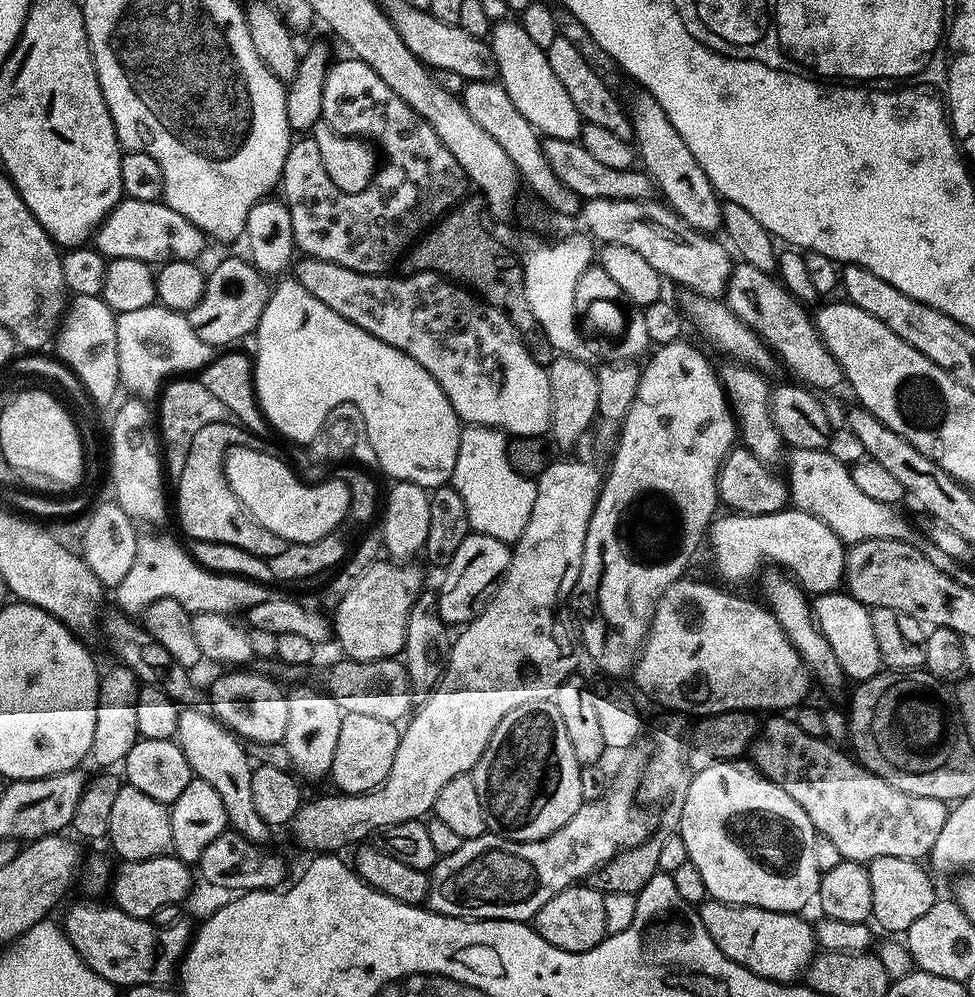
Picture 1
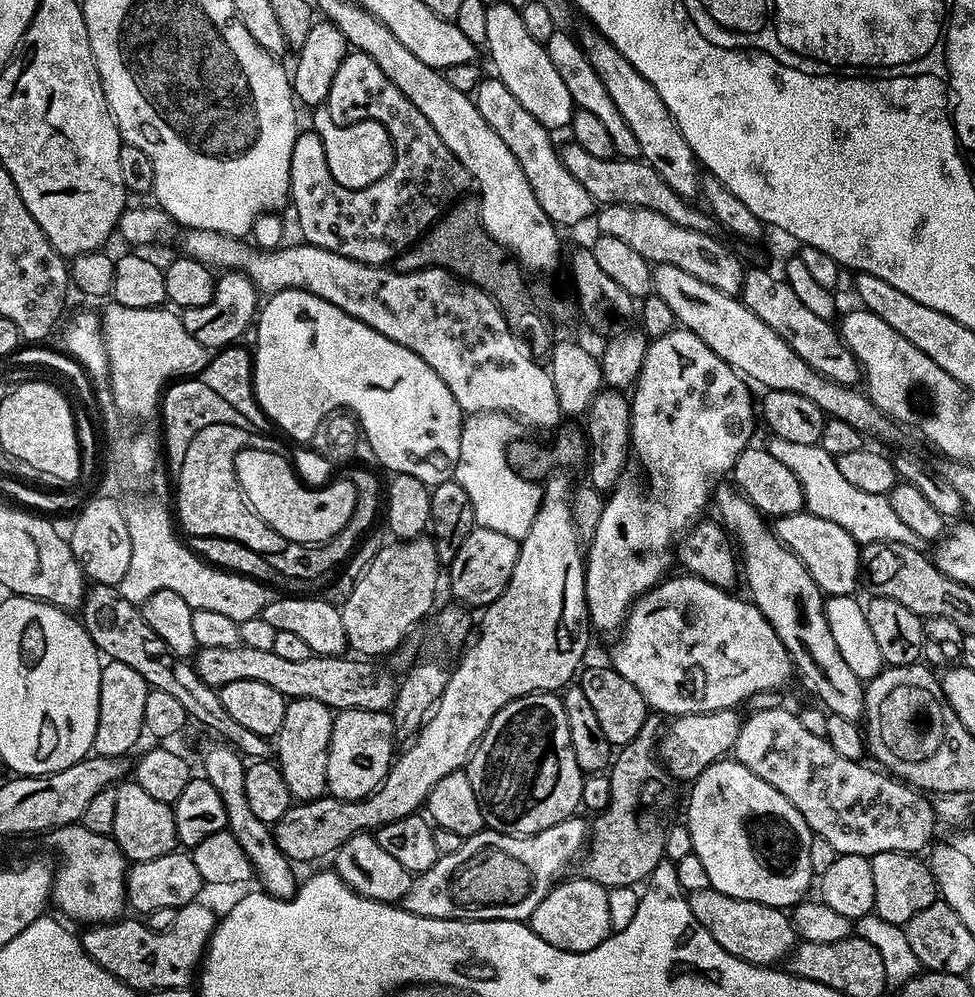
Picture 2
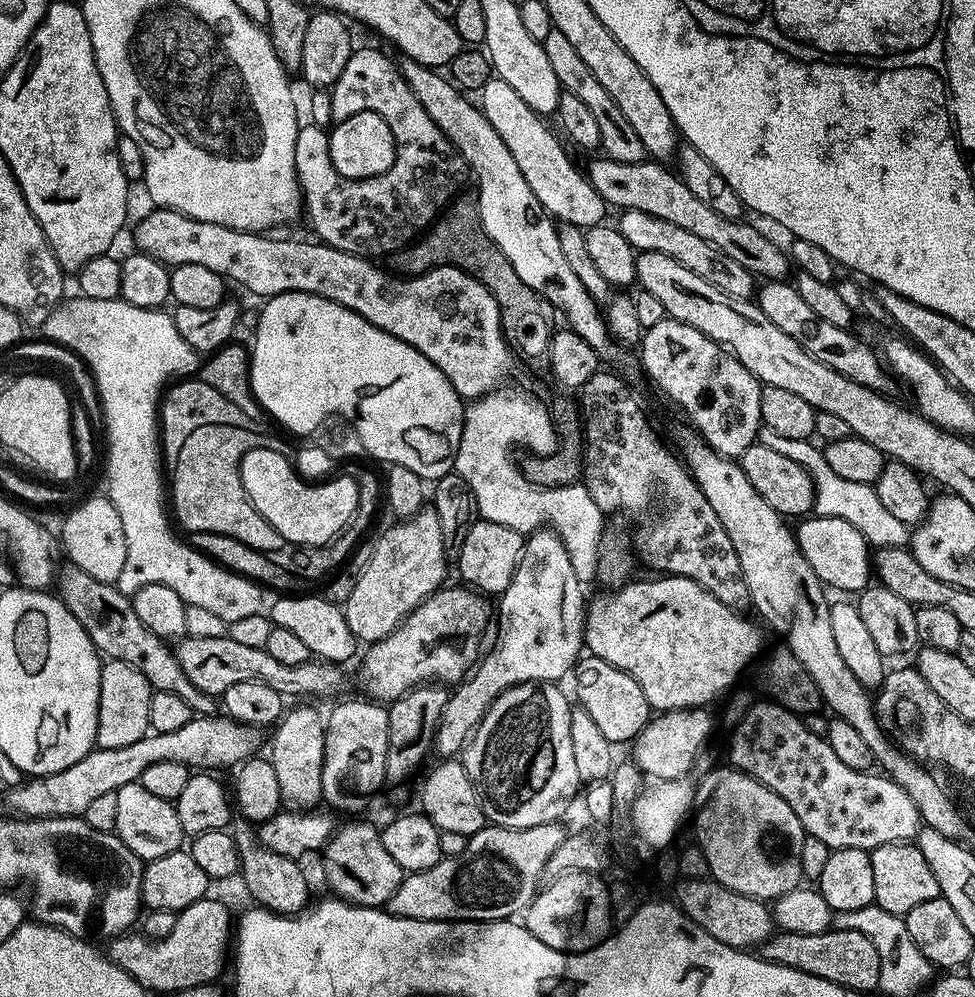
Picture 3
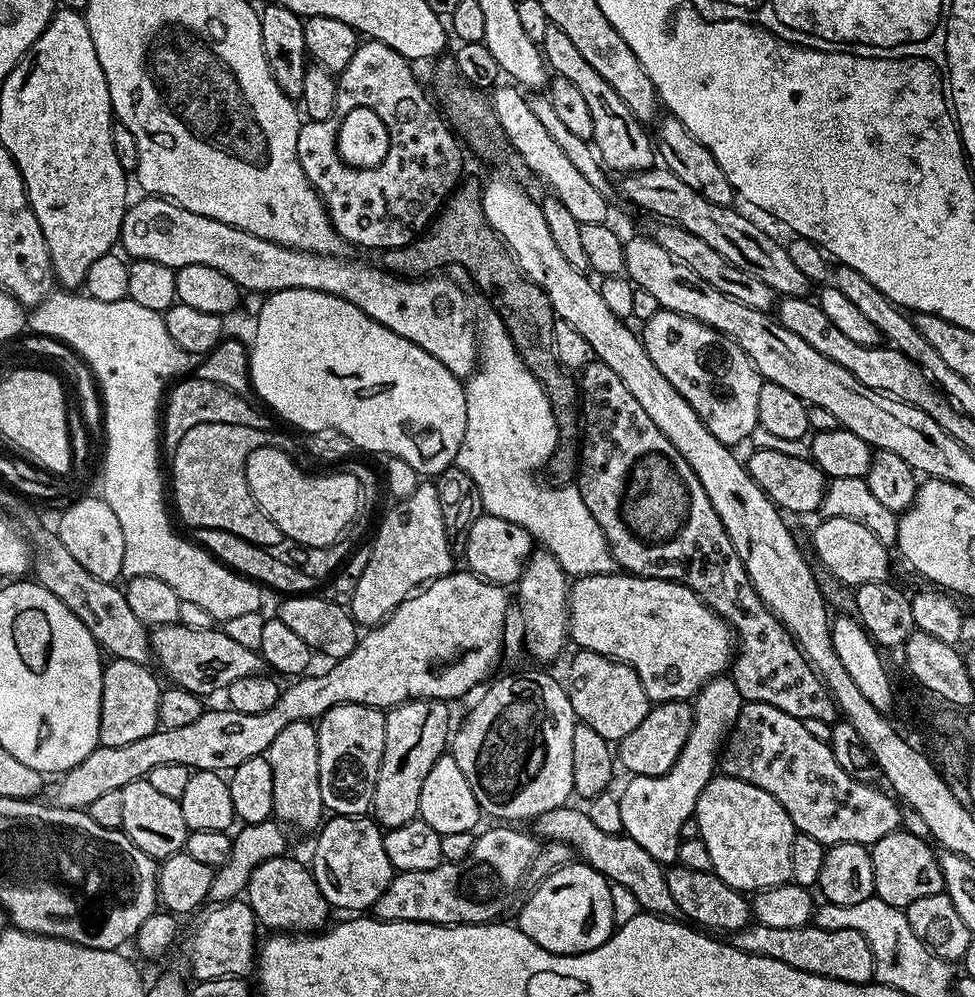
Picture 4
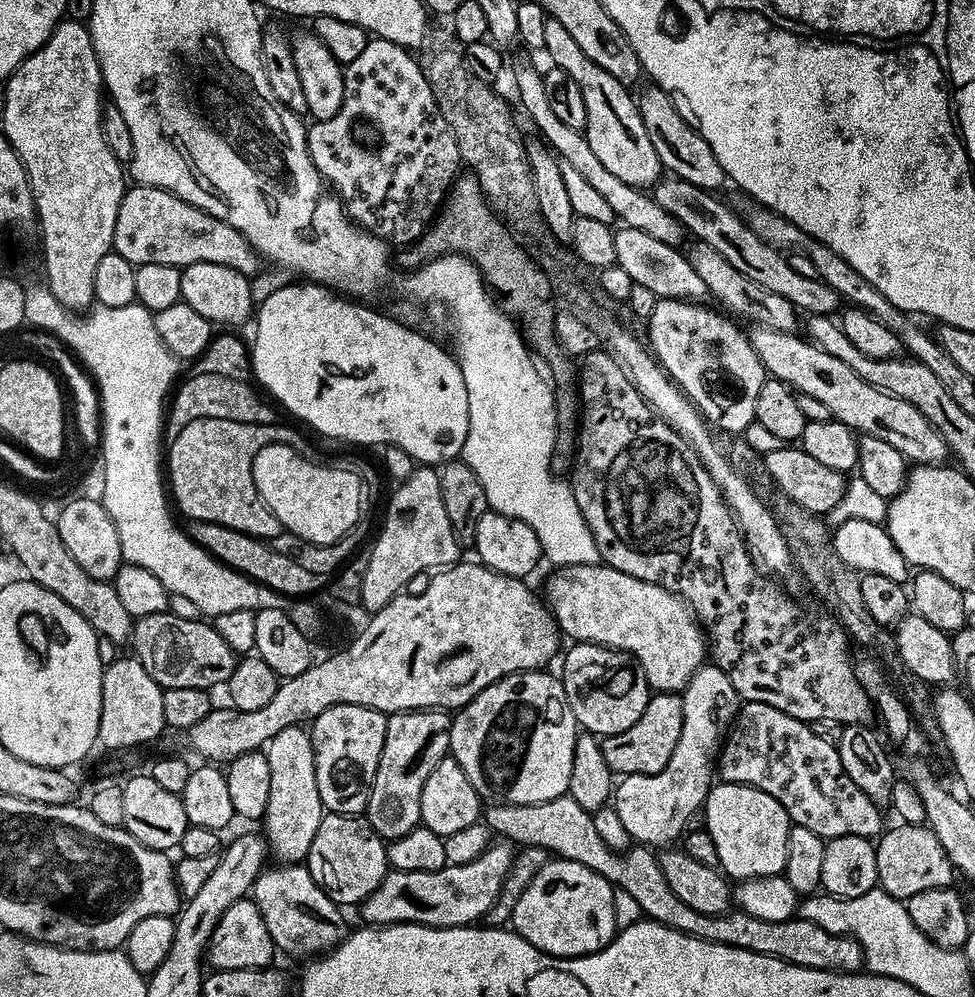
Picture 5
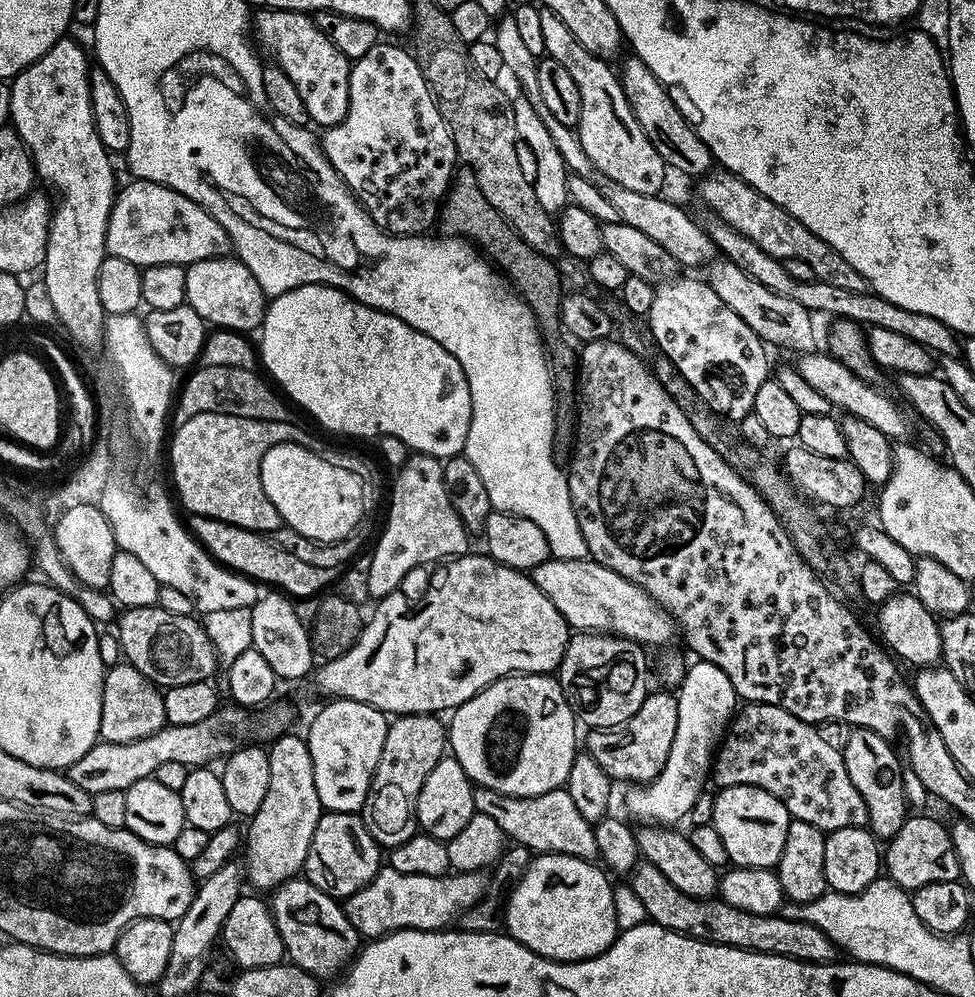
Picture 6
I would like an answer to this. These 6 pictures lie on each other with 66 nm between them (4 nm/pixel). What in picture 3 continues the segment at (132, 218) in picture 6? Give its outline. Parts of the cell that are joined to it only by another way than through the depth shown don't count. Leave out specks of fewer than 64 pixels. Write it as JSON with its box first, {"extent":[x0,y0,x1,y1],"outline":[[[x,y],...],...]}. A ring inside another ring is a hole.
{"extent":[135,207,514,402],"outline":[[[157,207],[156,212],[144,216],[136,224],[135,247],[162,260],[169,266],[184,263],[194,263],[209,267],[214,274],[223,276],[225,281],[241,284],[248,292],[253,292],[259,298],[277,296],[287,292],[309,292],[322,298],[330,298],[366,318],[378,330],[386,330],[402,342],[414,346],[454,386],[461,400],[471,402],[488,395],[489,392],[499,389],[508,372],[508,367],[514,361],[513,349],[509,348],[508,340],[504,336],[504,327],[500,321],[498,302],[482,282],[478,282],[468,272],[463,272],[454,264],[447,264],[441,268],[431,268],[420,276],[397,276],[391,271],[379,268],[379,263],[354,253],[343,252],[331,248],[323,242],[311,244],[308,240],[271,240],[271,235],[243,232],[237,228],[218,226],[214,222],[202,222],[189,216],[183,216],[170,208]]]}

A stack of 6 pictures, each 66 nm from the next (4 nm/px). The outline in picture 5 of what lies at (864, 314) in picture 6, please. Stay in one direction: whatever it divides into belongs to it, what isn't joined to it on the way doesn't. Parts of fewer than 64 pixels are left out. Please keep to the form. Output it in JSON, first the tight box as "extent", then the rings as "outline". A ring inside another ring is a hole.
{"extent":[654,178,841,316],"outline":[[[664,178],[655,185],[654,195],[658,206],[674,218],[689,233],[693,232],[696,240],[706,242],[706,246],[714,246],[730,266],[735,266],[746,278],[754,278],[758,286],[766,286],[766,290],[774,290],[786,302],[790,302],[801,313],[811,316],[832,316],[841,307],[840,295],[832,289],[825,280],[819,276],[806,278],[797,274],[788,261],[788,256],[774,246],[770,246],[749,226],[747,219],[735,216],[722,201],[719,195],[713,194],[709,189],[699,188],[690,182],[679,178]],[[668,179],[668,180],[667,180]],[[837,307],[837,308],[836,308]],[[836,308],[836,309],[835,309]]]}

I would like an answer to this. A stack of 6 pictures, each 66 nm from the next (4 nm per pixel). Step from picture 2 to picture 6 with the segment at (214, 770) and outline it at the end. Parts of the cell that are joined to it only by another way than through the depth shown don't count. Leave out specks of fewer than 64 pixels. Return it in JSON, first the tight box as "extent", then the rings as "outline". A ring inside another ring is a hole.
{"extent":[271,878,362,978],"outline":[[[306,878],[287,880],[275,889],[271,896],[273,920],[277,924],[284,951],[291,963],[317,978],[328,976],[331,972],[339,973],[345,966],[351,965],[361,947],[362,937],[346,918],[341,901],[337,897],[327,896]]]}

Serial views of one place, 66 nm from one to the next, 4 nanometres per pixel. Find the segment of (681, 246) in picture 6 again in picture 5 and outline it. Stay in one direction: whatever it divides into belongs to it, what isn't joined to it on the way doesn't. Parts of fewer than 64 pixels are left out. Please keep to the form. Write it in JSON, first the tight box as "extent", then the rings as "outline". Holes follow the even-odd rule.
{"extent":[516,64,686,248],"outline":[[[528,64],[518,65],[516,68],[516,92],[520,95],[520,104],[524,107],[525,114],[532,119],[533,126],[541,132],[537,133],[544,142],[561,161],[574,166],[574,169],[578,170],[582,177],[586,178],[586,181],[590,182],[590,185],[594,186],[598,193],[602,194],[603,200],[613,210],[615,219],[623,227],[642,230],[653,238],[658,238],[658,242],[666,242],[666,246],[671,248],[685,243],[686,229],[680,225],[678,218],[674,218],[674,214],[670,214],[666,210],[662,210],[662,206],[658,206],[655,195],[639,188],[631,188],[626,182],[622,182],[622,178],[610,174],[610,170],[606,170],[606,166],[602,166],[602,162],[598,162],[594,150],[590,150],[590,142],[586,142],[584,133],[570,130],[570,126],[564,125],[553,114],[550,110],[541,69],[531,68]]]}

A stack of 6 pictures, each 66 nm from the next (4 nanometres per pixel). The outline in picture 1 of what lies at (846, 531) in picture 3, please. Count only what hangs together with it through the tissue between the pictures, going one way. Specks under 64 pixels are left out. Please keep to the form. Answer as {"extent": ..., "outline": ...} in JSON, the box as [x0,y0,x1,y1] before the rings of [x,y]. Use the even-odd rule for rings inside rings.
{"extent":[706,506,846,594],"outline":[[[789,506],[781,512],[762,514],[761,516],[724,515],[728,516],[720,514],[713,519],[706,533],[706,540],[707,543],[712,543],[712,564],[716,567],[717,574],[725,580],[725,582],[723,581],[725,585],[736,586],[732,584],[746,583],[756,571],[759,573],[765,567],[765,565],[763,566],[764,560],[768,566],[775,566],[777,569],[787,572],[809,594],[834,592],[845,583],[846,545],[840,540],[838,534],[814,513],[806,513],[800,508]]]}

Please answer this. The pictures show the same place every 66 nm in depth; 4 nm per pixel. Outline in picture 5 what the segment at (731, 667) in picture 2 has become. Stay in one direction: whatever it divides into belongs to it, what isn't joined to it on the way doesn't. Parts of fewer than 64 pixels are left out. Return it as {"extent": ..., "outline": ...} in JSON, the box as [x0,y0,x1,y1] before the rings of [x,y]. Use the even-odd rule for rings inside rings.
{"extent":[546,562,706,694],"outline":[[[603,562],[582,566],[557,567],[548,580],[546,603],[565,637],[585,644],[607,644],[619,648],[634,657],[644,669],[649,689],[656,694],[680,694],[690,682],[690,678],[705,663],[706,632],[696,619],[687,600],[674,592],[667,592],[662,586],[642,582],[622,570],[614,570]]]}

